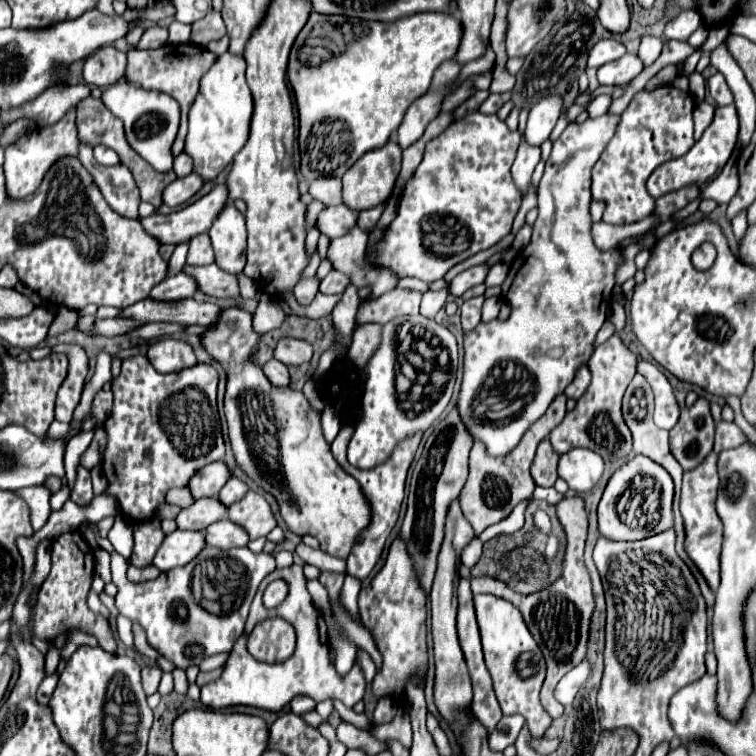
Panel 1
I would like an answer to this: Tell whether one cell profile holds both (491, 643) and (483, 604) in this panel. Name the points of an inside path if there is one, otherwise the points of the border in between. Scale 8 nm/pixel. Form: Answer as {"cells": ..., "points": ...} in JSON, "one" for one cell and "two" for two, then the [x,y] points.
{"cells":"one","points":[[488,624]]}

